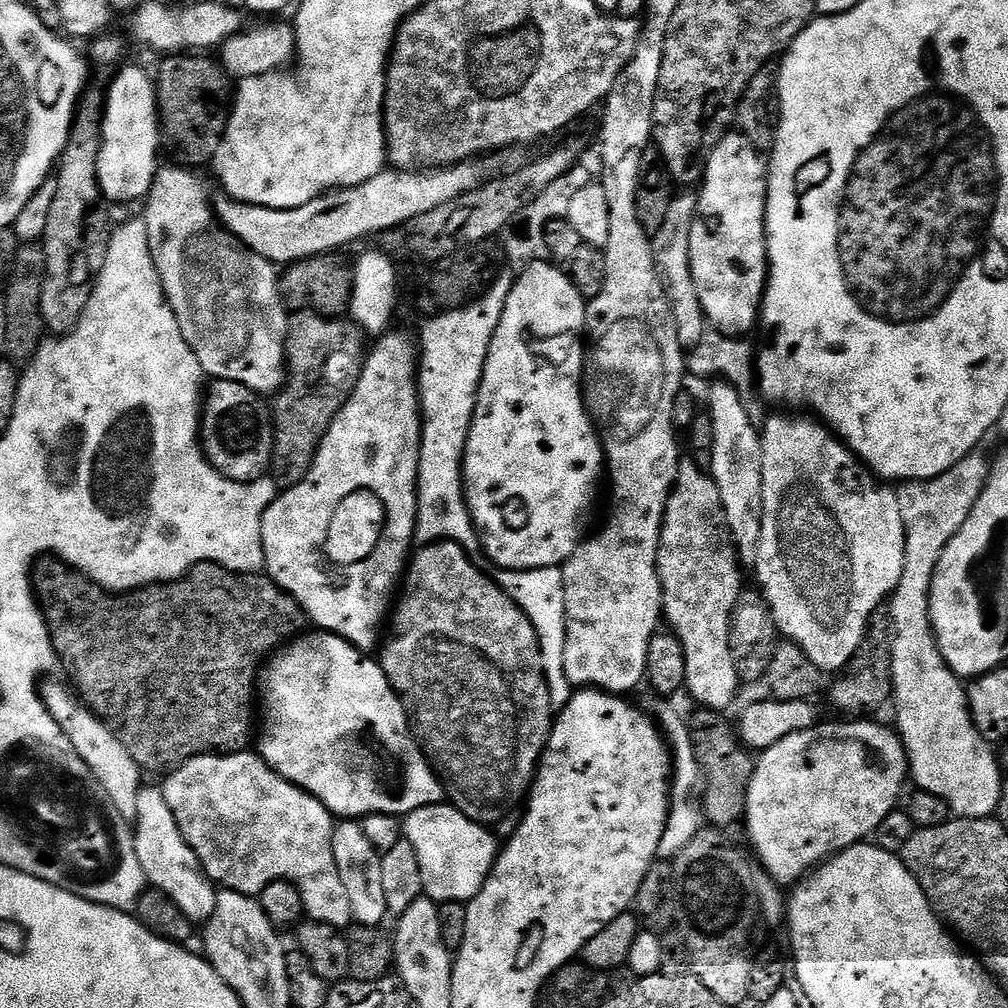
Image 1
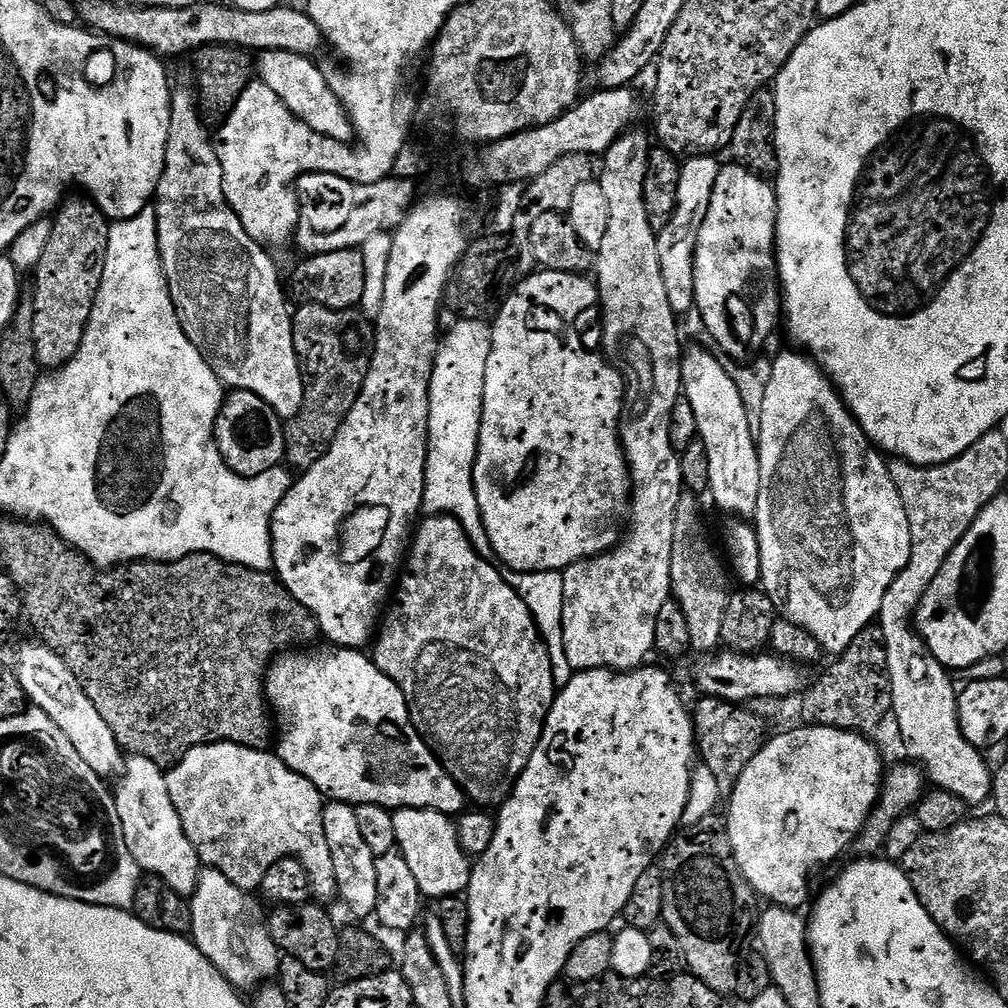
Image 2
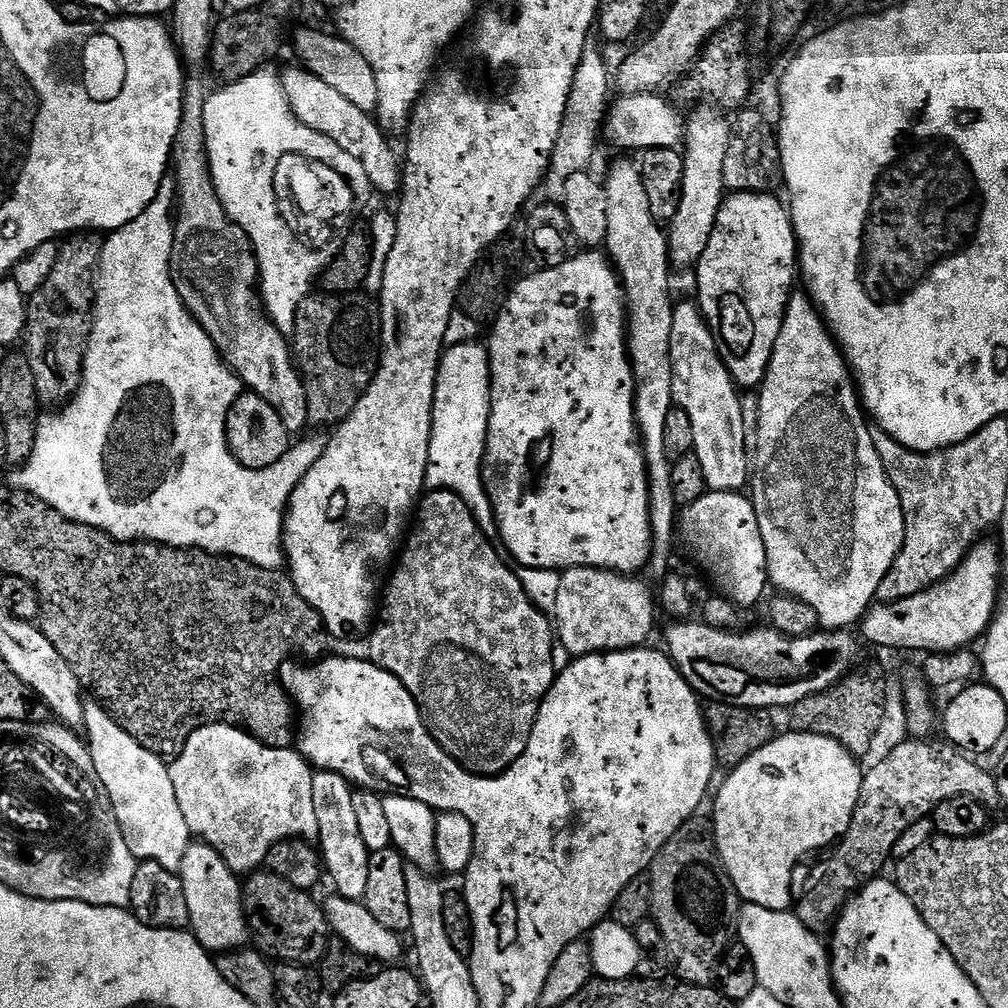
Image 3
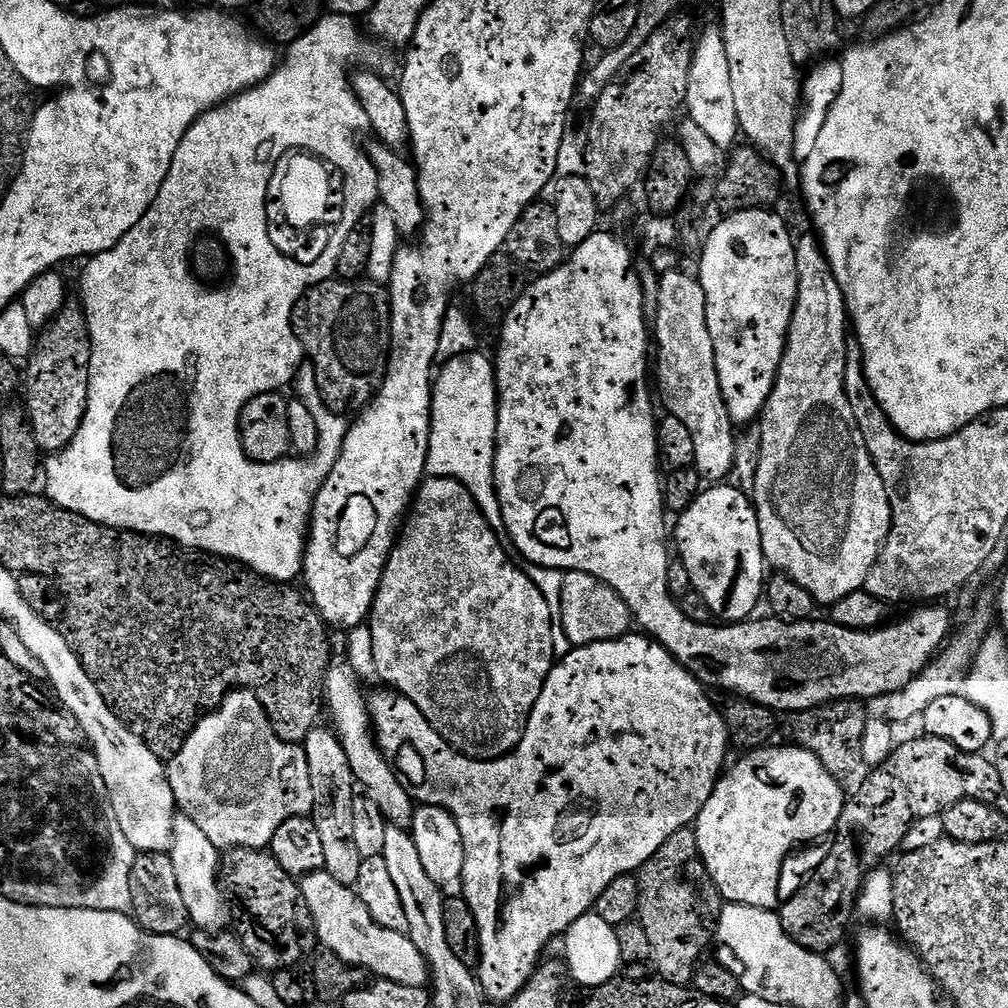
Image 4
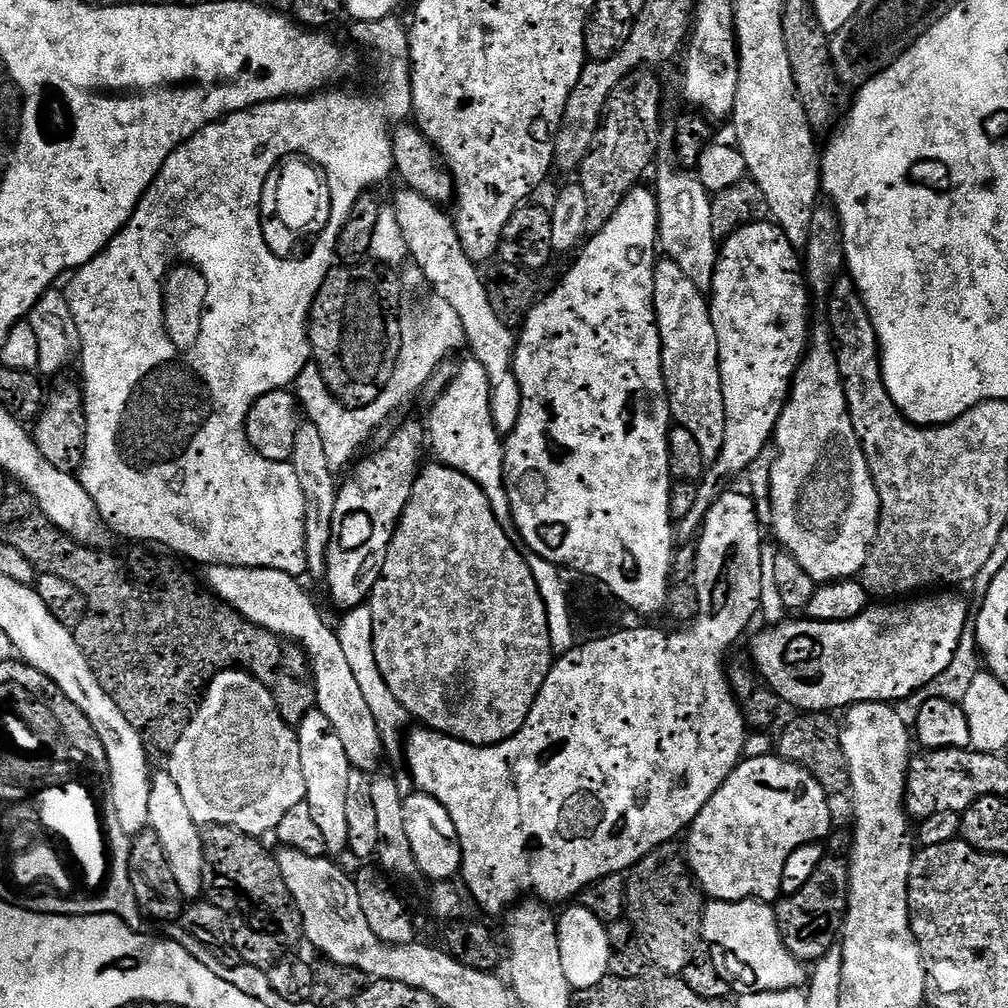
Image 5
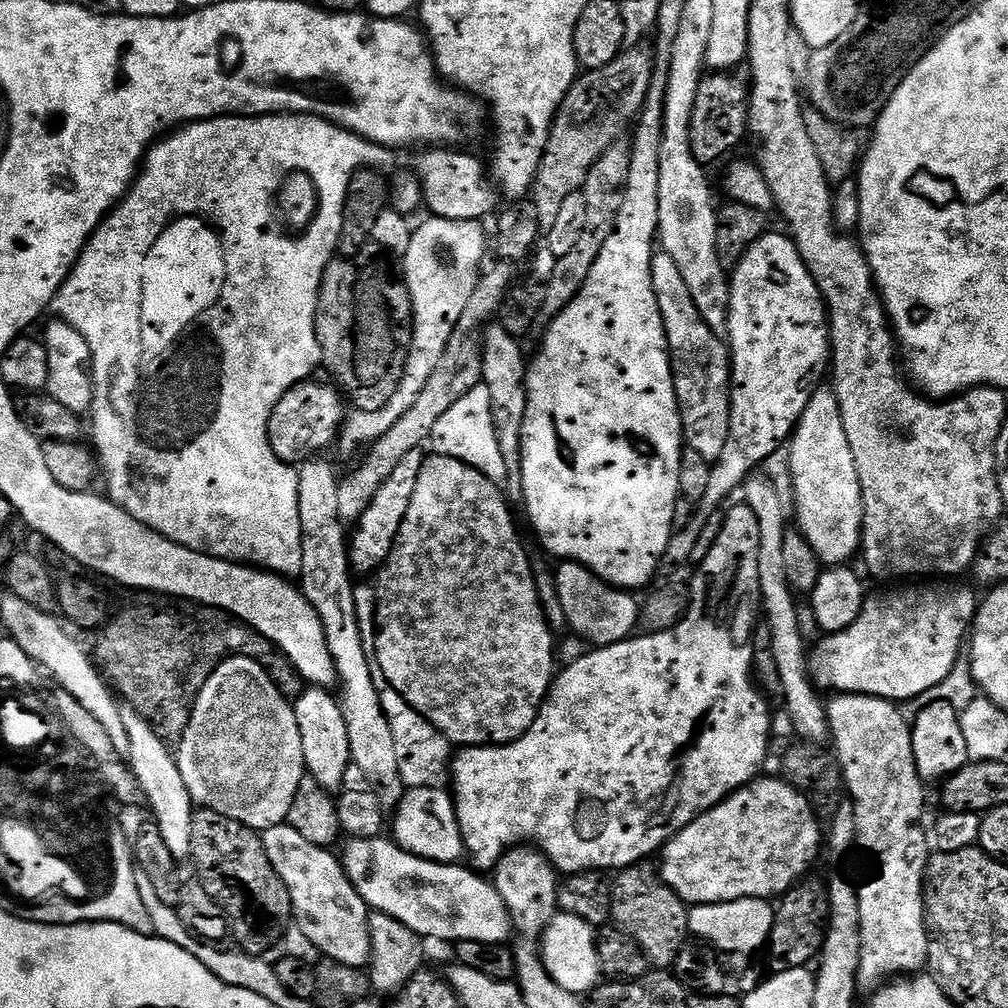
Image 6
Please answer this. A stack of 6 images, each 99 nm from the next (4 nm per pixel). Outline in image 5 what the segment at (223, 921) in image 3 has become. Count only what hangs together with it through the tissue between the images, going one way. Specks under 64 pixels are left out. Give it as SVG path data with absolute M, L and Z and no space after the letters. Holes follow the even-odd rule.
M160 770L152 777L152 793L150 794L151 831L158 834L162 842L162 850L166 850L166 858L170 858L170 871L182 890L185 901L192 902L204 896L203 866L204 866L204 836L201 825L190 818L190 810L182 799L182 790L178 790L174 778L166 770Z

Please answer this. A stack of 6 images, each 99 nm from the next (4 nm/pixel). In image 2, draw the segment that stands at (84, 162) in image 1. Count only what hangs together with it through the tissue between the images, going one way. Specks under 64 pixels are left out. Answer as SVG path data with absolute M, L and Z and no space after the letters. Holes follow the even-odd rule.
M80 196L65 199L56 209L50 242L34 269L36 289L30 293L34 306L34 350L44 370L59 370L78 354L102 282L110 221L95 200Z

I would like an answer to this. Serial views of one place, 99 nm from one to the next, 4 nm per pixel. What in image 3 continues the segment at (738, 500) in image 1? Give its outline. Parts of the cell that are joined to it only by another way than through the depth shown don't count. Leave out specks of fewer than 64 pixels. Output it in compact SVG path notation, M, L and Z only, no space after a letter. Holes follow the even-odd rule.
M677 303L673 307L670 362L672 402L690 414L690 423L694 425L694 454L698 462L702 462L702 474L706 474L709 489L713 492L741 491L750 480L750 453L740 405L742 396L722 362L708 323L695 303Z

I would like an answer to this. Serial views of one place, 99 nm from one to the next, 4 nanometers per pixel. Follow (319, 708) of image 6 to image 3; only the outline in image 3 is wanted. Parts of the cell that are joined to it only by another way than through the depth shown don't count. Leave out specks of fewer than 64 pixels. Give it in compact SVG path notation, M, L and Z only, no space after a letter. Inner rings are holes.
M317 771L312 777L312 789L314 790L314 814L318 814L318 851L322 857L322 863L326 869L327 879L332 879L332 884L337 893L346 900L363 901L366 894L366 882L370 875L368 865L369 850L366 842L362 842L362 833L358 830L358 821L354 814L354 788L349 781L336 772Z

